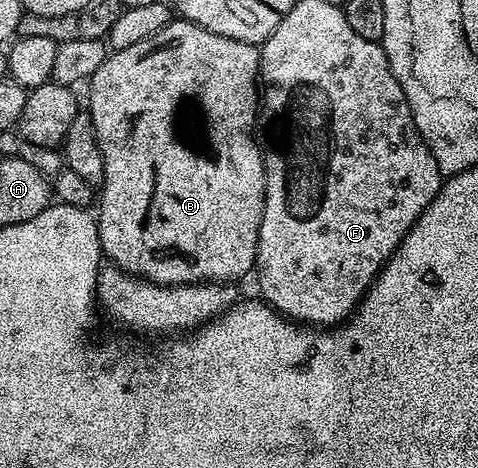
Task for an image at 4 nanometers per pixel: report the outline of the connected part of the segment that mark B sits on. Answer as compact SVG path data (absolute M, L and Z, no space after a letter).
M185 18L171 19L156 34L152 34L148 38L144 38L140 42L136 42L127 48L119 48L111 51L106 57L106 61L100 66L100 70L96 70L96 74L92 74L88 81L90 87L90 105L88 111L92 122L94 123L94 136L98 139L100 146L100 154L104 162L104 170L102 171L102 179L100 181L100 197L97 199L98 212L96 211L96 219L98 222L98 241L102 247L101 255L110 260L109 263L115 268L120 268L124 272L129 272L132 276L137 276L143 280L150 280L154 284L200 284L203 282L235 282L241 276L251 275L254 268L254 259L256 258L256 250L258 249L258 234L260 232L260 222L264 214L264 198L266 197L266 161L264 159L263 149L258 149L254 145L254 136L250 133L250 123L254 120L254 115L260 112L260 52L255 45L245 44L239 40L233 40L227 36L220 34L212 34L207 28L201 28L199 24L194 24Z

